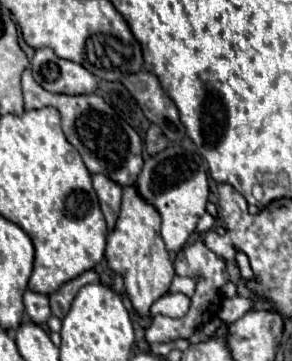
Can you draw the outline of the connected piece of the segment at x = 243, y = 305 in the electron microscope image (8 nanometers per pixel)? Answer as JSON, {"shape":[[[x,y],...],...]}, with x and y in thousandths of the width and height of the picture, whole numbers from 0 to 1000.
{"shape":[[[822,820],[788,825],[788,831],[774,831],[774,837],[760,842],[760,853],[753,853],[753,864],[747,864],[747,881],[753,881],[767,898],[795,898],[795,892],[808,892],[815,881],[829,881],[863,848],[870,848],[870,837],[849,831],[849,825],[822,825]]]}

